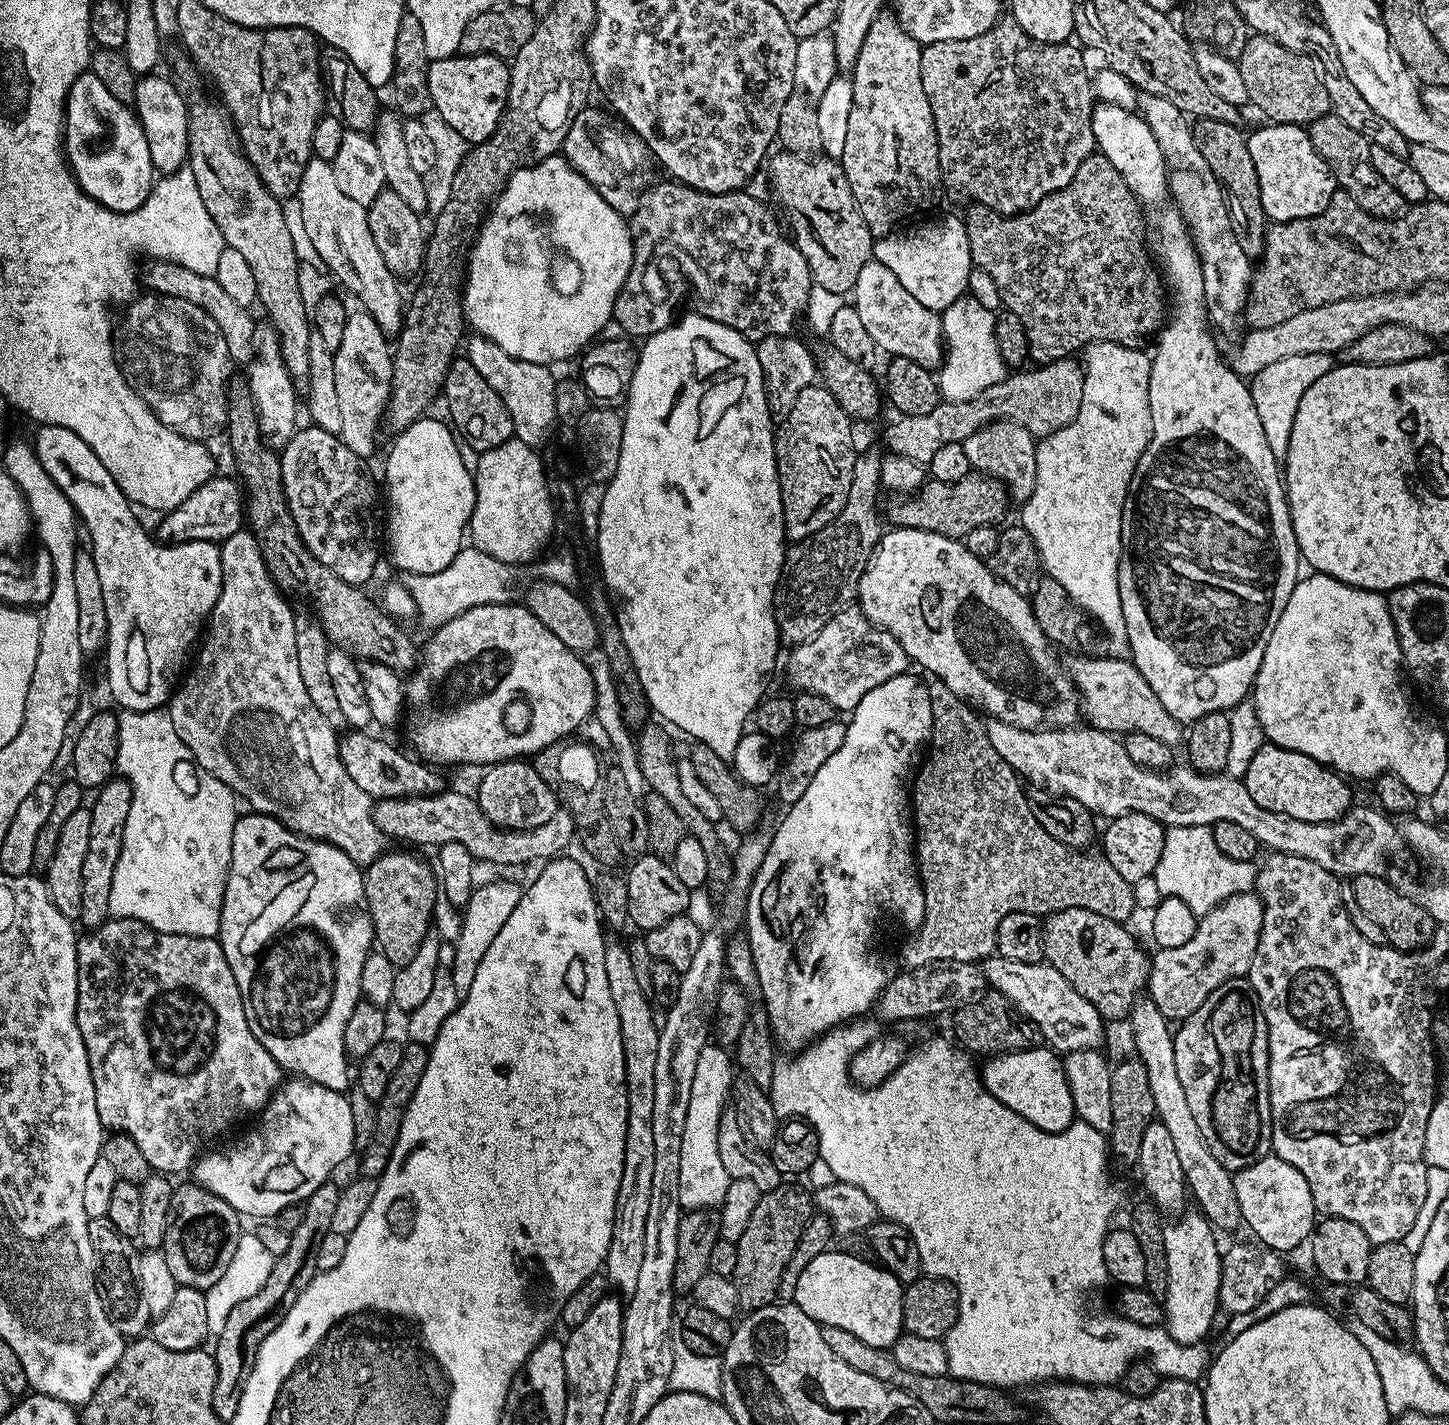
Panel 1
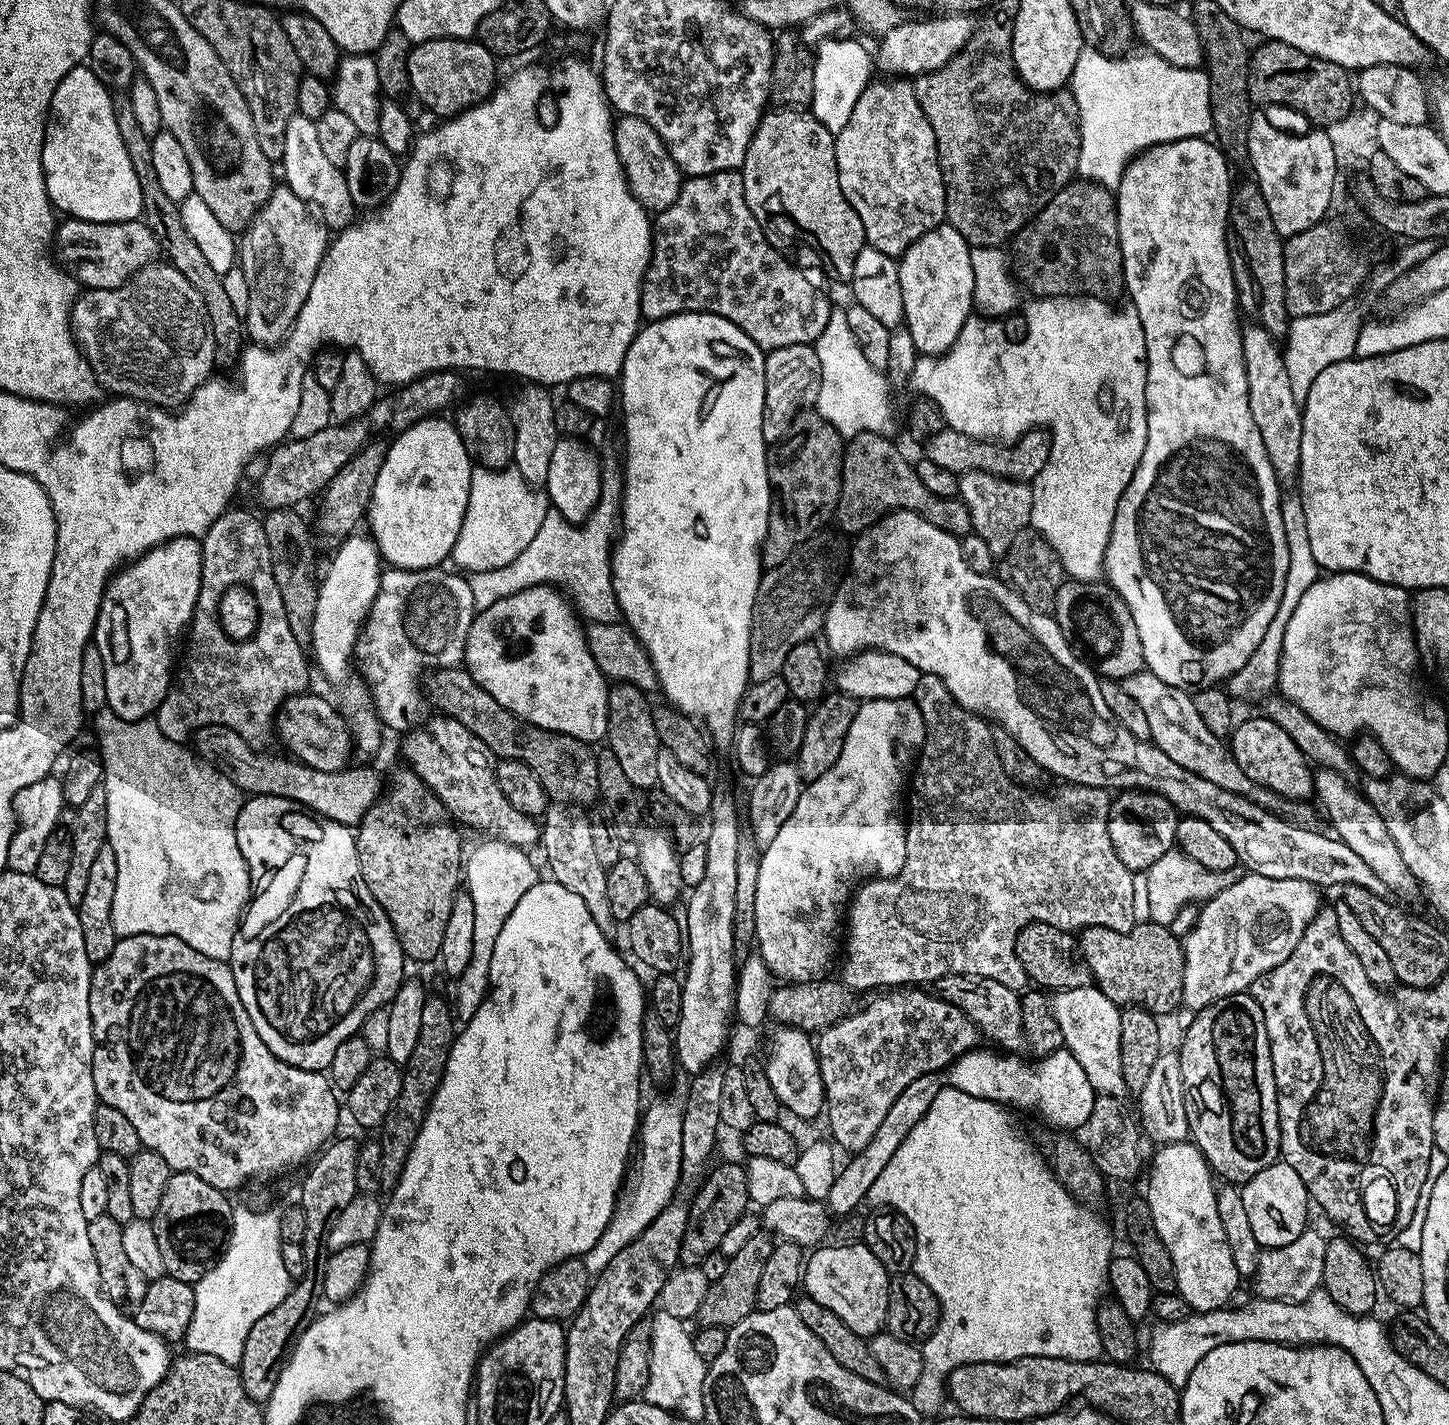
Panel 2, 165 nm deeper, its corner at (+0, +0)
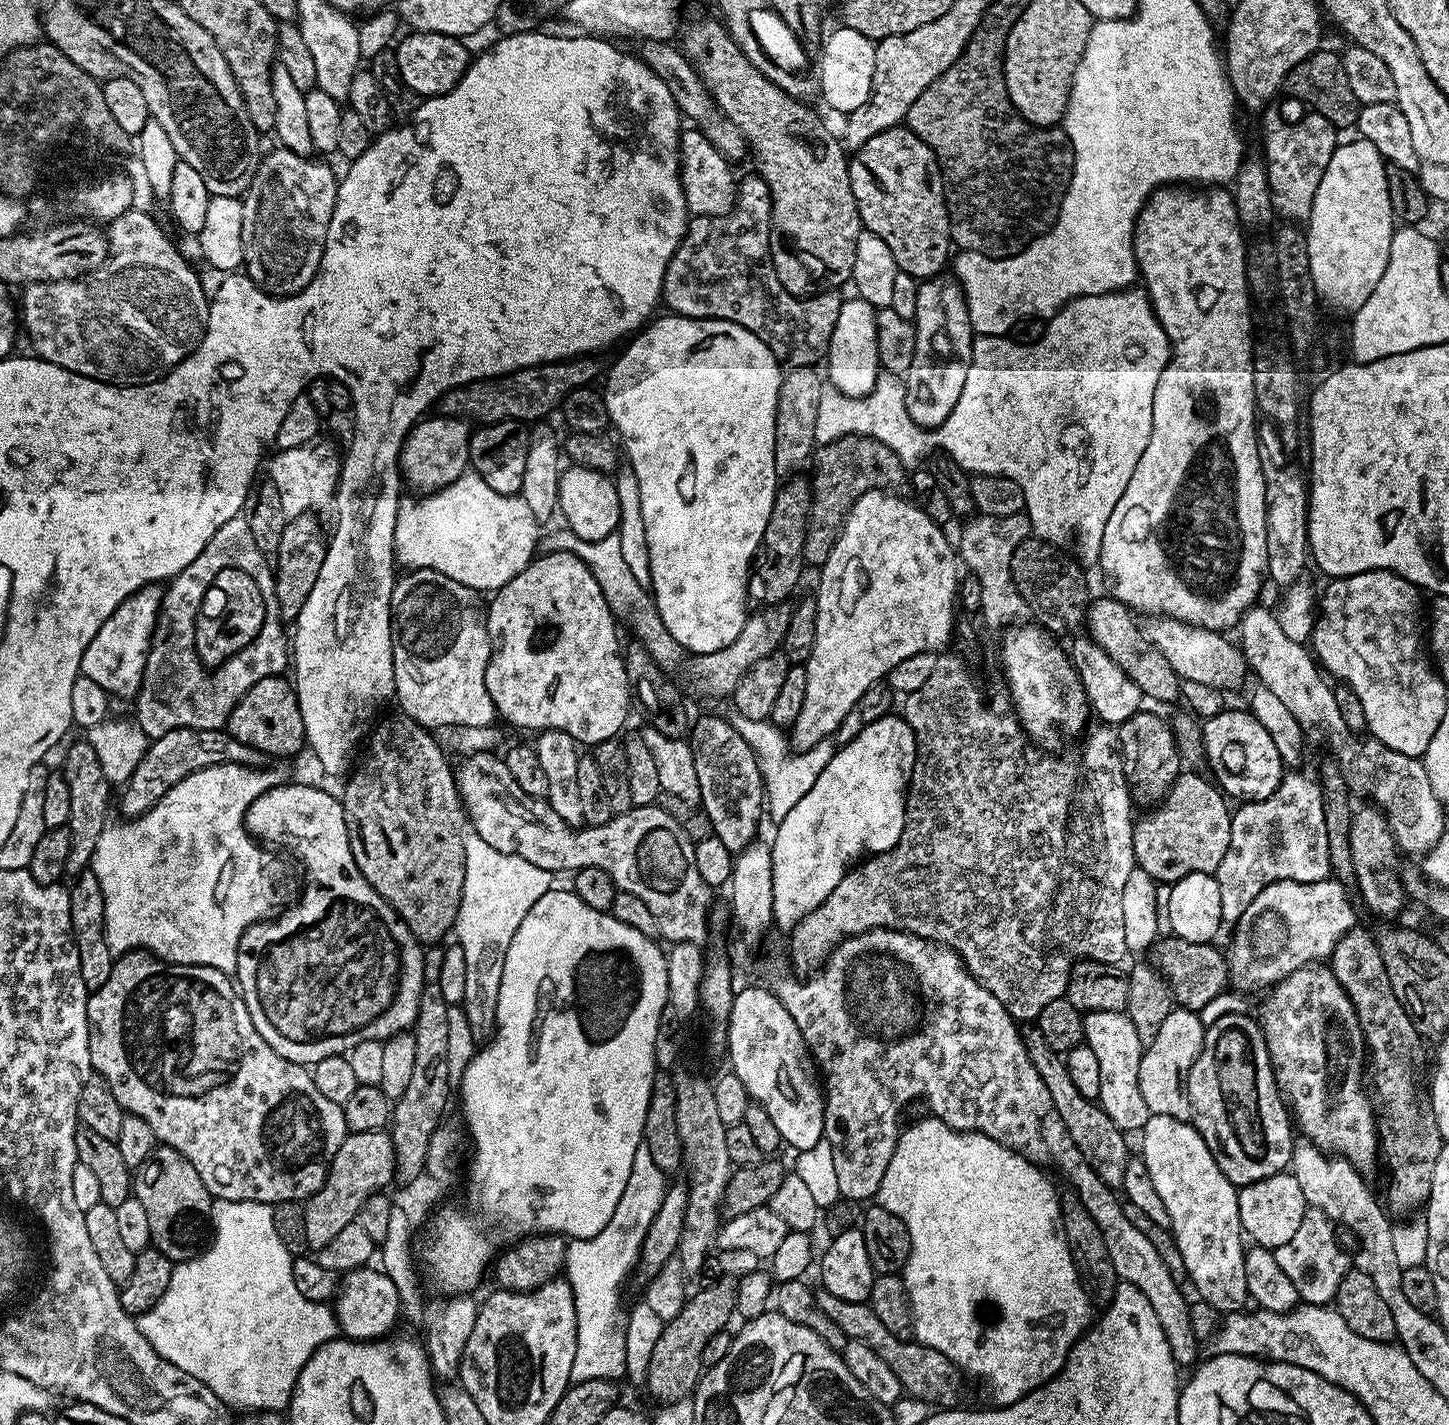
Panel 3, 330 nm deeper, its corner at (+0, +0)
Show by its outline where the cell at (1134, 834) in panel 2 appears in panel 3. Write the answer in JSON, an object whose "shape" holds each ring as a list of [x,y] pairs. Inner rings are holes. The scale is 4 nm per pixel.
{"shape":[[[1141,710],[1118,725],[1118,735],[1119,751],[1124,761],[1124,779],[1128,781],[1133,801],[1137,805],[1155,805],[1163,800],[1182,771],[1182,757],[1176,746],[1173,725],[1152,712]]]}

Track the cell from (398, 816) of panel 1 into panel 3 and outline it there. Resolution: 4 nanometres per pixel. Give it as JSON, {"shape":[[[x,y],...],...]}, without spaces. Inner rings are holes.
{"shape":[[[175,728],[155,737],[149,743],[148,753],[142,758],[142,762],[138,762],[134,774],[123,789],[125,792],[120,800],[120,808],[125,812],[125,817],[142,816],[191,772],[219,764],[256,766],[259,765],[259,760],[262,760],[261,753],[248,744],[238,742],[238,738],[231,731],[218,728]]]}

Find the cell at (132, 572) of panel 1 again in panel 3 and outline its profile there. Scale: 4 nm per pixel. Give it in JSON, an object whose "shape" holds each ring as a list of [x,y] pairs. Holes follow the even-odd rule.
{"shape":[[[148,584],[134,595],[128,596],[126,602],[122,602],[122,606],[118,606],[118,610],[114,610],[114,614],[110,614],[106,622],[102,622],[98,634],[82,656],[80,670],[83,676],[98,682],[98,686],[102,686],[102,690],[113,697],[135,697],[144,680],[148,649],[152,646],[162,619],[164,593],[165,589],[160,584]]]}

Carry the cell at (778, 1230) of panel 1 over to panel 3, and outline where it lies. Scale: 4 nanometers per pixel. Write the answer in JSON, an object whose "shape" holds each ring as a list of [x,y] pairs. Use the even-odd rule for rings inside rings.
{"shape":[[[721,1275],[720,1280],[708,1284],[691,1293],[684,1301],[682,1310],[673,1320],[665,1323],[658,1342],[654,1342],[654,1354],[650,1354],[646,1385],[654,1399],[661,1405],[673,1404],[676,1400],[689,1399],[696,1391],[696,1385],[702,1375],[702,1349],[714,1334],[729,1327],[728,1319],[733,1319],[736,1310],[736,1280],[731,1276]]]}

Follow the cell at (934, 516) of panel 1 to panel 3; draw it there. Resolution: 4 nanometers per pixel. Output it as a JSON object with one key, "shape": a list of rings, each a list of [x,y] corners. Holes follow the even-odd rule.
{"shape":[[[849,435],[840,437],[829,444],[821,444],[815,449],[814,464],[816,460],[816,469],[810,475],[812,486],[812,505],[808,511],[808,525],[806,526],[806,540],[802,542],[802,554],[804,555],[805,565],[823,566],[834,542],[840,537],[840,528],[844,520],[848,517],[848,512],[870,490],[879,488],[881,490],[900,490],[906,484],[906,468],[901,464],[894,452],[883,445],[882,442],[876,441],[873,437]]]}

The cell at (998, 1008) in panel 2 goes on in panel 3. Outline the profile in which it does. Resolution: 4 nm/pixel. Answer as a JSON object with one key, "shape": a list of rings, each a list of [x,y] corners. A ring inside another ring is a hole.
{"shape":[[[1035,1026],[1029,1028],[1029,1032],[1023,1033],[1026,1054],[1034,1070],[1038,1070],[1042,1082],[1046,1082],[1046,1090],[1050,1090],[1050,1098],[1054,1098],[1054,1110],[1058,1110],[1059,1116],[1062,1117],[1062,1126],[1066,1126],[1070,1138],[1074,1138],[1074,1146],[1082,1150],[1082,1158],[1086,1158],[1094,1174],[1098,1174],[1098,1178],[1106,1182],[1106,1186],[1119,1189],[1126,1178],[1126,1166],[1130,1159],[1128,1144],[1124,1141],[1127,1140],[1125,1133],[1121,1132],[1118,1126],[1114,1126],[1114,1122],[1110,1122],[1110,1118],[1096,1100],[1088,1100],[1082,1096],[1078,1086],[1070,1078],[1065,1057],[1055,1052],[1050,1042],[1046,1042],[1046,1038],[1042,1038],[1040,1029]]]}

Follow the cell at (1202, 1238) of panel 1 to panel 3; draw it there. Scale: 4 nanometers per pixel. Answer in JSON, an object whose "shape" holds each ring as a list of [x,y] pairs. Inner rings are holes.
{"shape":[[[1166,1114],[1149,1115],[1140,1138],[1140,1144],[1144,1147],[1144,1165],[1146,1170],[1150,1170],[1150,1182],[1154,1182],[1158,1198],[1162,1198],[1162,1203],[1166,1205],[1166,1214],[1170,1214],[1170,1231],[1182,1254],[1182,1262],[1186,1262],[1188,1280],[1196,1287],[1195,1295],[1210,1302],[1210,1306],[1214,1306],[1221,1314],[1241,1311],[1249,1303],[1250,1297],[1246,1290],[1246,1240],[1242,1235],[1238,1214],[1237,1185],[1231,1184],[1226,1174],[1222,1174],[1202,1134],[1198,1134],[1196,1127],[1189,1121],[1170,1118]]]}

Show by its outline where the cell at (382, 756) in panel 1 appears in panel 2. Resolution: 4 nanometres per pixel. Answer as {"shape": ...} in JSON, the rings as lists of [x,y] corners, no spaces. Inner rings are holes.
{"shape":[[[305,690],[299,696],[291,696],[283,701],[274,717],[275,735],[278,740],[280,736],[281,742],[289,748],[287,751],[294,754],[300,763],[323,772],[340,772],[349,767],[351,760],[348,759],[352,752],[354,756],[350,725],[341,709],[333,704],[324,696],[315,696],[312,690]]]}

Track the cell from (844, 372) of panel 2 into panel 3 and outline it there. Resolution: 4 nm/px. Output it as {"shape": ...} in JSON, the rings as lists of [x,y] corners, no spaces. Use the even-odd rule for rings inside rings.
{"shape":[[[1133,286],[1122,292],[1107,292],[1093,296],[1080,296],[1064,305],[1055,316],[1047,321],[1042,338],[1036,344],[1018,344],[1008,336],[976,336],[972,342],[970,370],[966,370],[966,386],[962,386],[962,394],[958,397],[958,406],[950,410],[950,418],[942,422],[940,427],[925,429],[912,422],[906,410],[905,381],[892,373],[882,372],[875,382],[874,390],[864,396],[846,396],[837,388],[826,386],[819,398],[818,418],[815,419],[814,434],[817,445],[829,444],[840,437],[849,435],[873,437],[876,441],[888,446],[901,464],[912,468],[926,461],[931,453],[942,451],[968,474],[977,476],[1005,476],[1016,481],[1024,495],[1024,512],[1032,524],[1032,531],[1039,539],[1049,540],[1057,546],[1063,545],[1076,535],[1076,544],[1080,547],[1079,559],[1085,565],[1099,565],[1100,550],[1104,546],[1106,522],[1114,514],[1114,506],[1126,494],[1126,486],[1130,486],[1130,478],[1134,478],[1134,470],[1138,470],[1138,461],[1146,454],[1146,442],[1152,437],[1152,419],[1154,418],[1154,390],[1162,378],[1162,370],[1166,370],[1171,360],[1172,348],[1168,345],[1168,332],[1162,330],[1160,318],[1152,308],[1149,293],[1143,287]]]}

